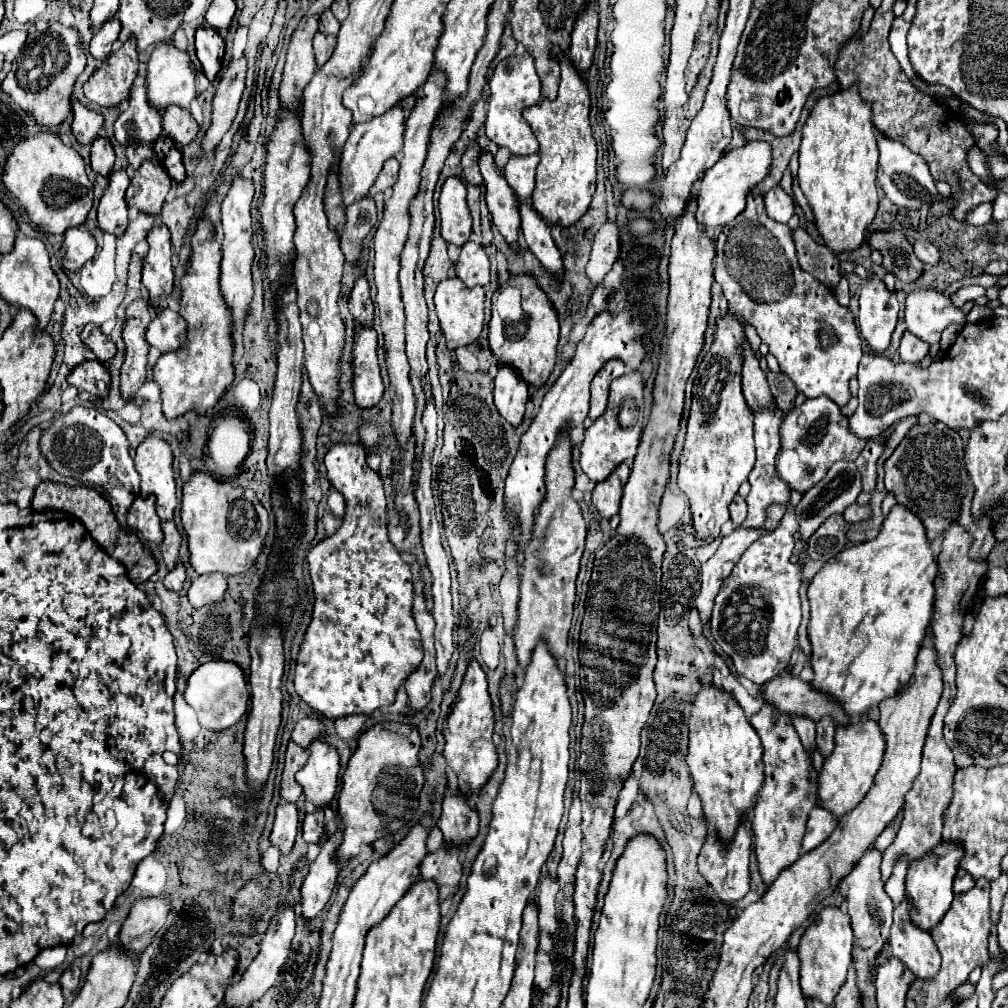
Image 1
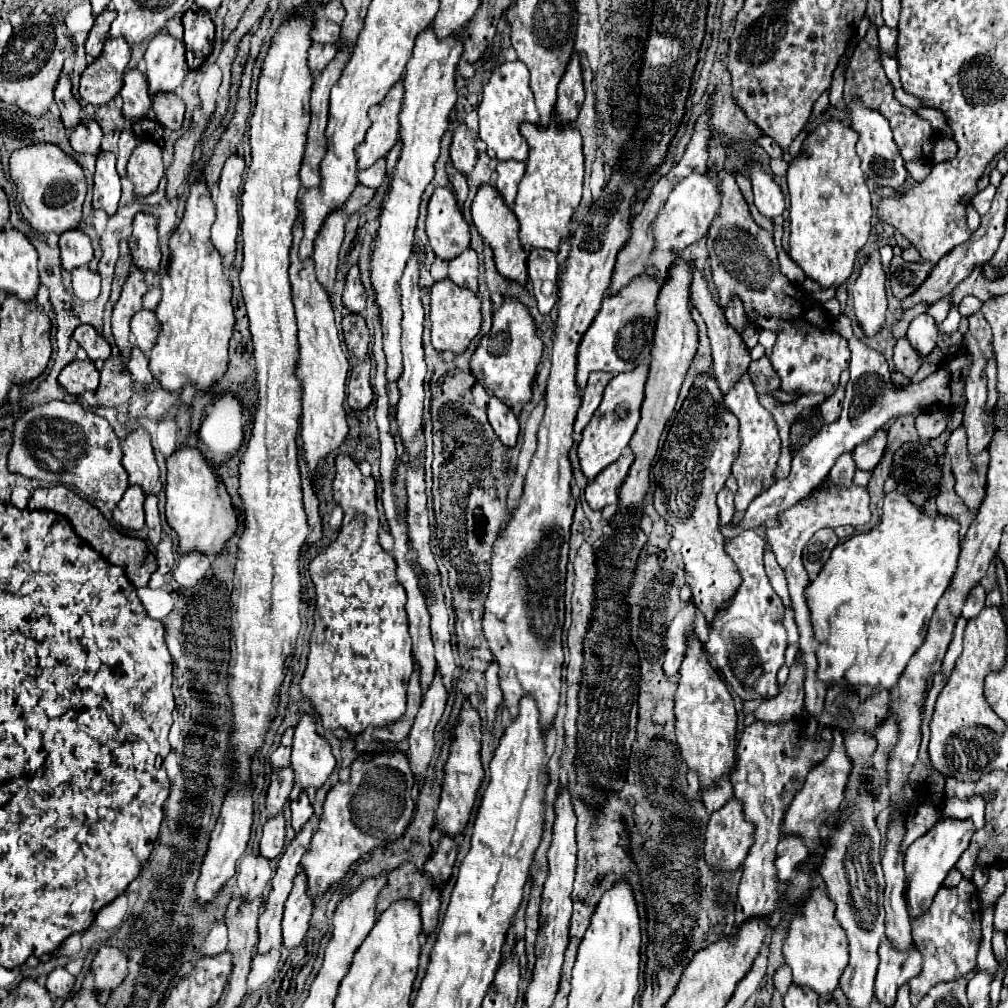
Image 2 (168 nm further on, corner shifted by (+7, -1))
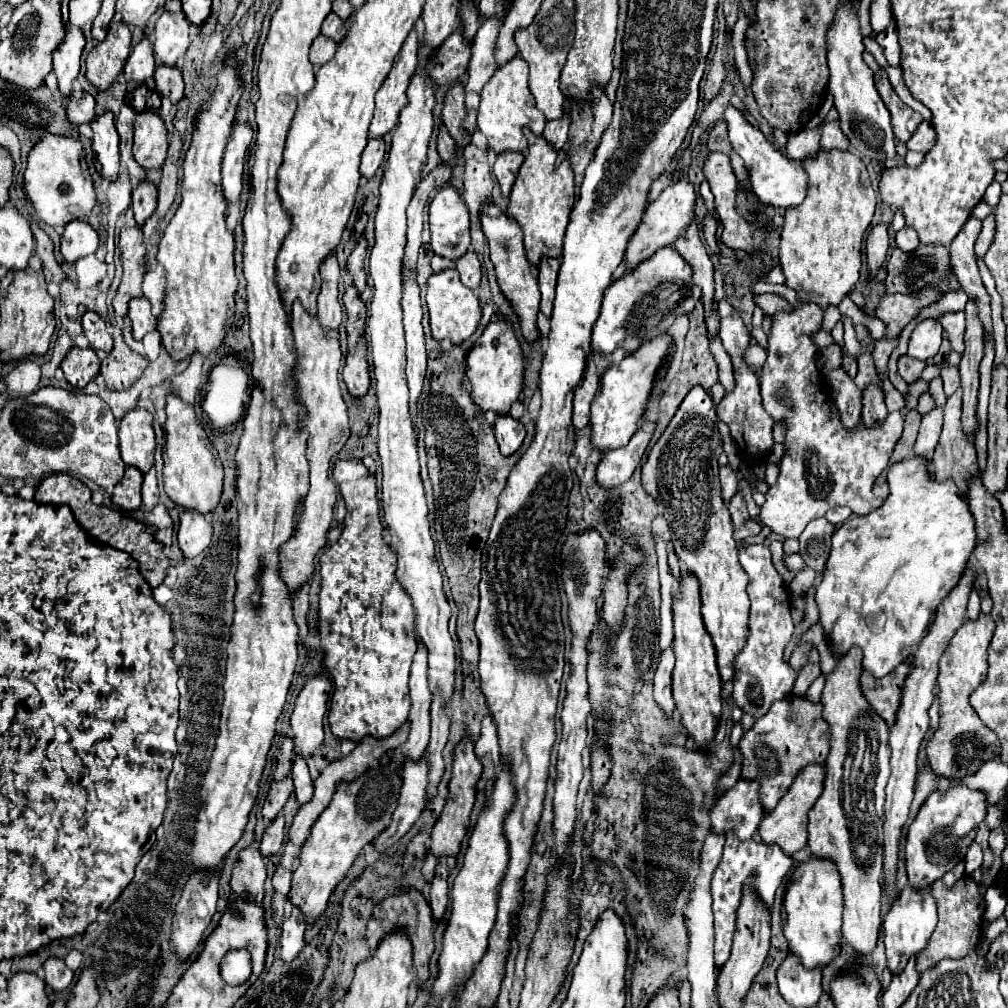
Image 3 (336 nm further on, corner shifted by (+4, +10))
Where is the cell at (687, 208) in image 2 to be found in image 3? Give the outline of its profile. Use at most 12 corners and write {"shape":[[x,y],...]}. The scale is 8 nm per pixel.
{"shape":[[674,181],[646,213],[626,247],[636,269],[672,245],[696,219],[696,193]]}

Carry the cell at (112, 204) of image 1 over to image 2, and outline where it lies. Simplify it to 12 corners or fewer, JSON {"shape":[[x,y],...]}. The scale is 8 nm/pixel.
{"shape":[[101,152],[93,210],[117,212],[121,182],[115,154]]}

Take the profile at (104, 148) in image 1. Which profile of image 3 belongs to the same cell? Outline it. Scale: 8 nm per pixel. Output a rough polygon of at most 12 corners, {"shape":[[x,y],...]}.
{"shape":[[72,93],[66,113],[74,125],[90,123],[96,117],[90,93]]}

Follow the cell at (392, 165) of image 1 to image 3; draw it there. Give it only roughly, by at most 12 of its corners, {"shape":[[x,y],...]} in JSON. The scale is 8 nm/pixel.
{"shape":[[370,139],[360,173],[374,177],[382,165],[386,147],[382,139]]}

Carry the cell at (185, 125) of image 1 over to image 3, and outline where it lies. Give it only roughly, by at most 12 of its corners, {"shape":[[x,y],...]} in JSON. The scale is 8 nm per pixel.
{"shape":[[178,67],[154,73],[156,91],[178,103],[184,95],[184,81]]}

